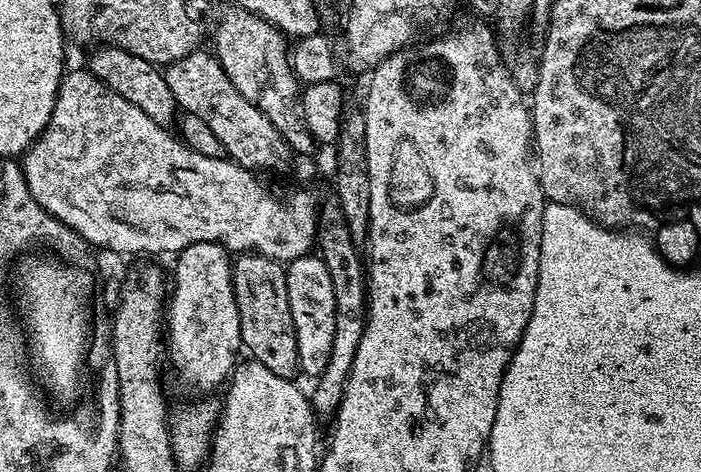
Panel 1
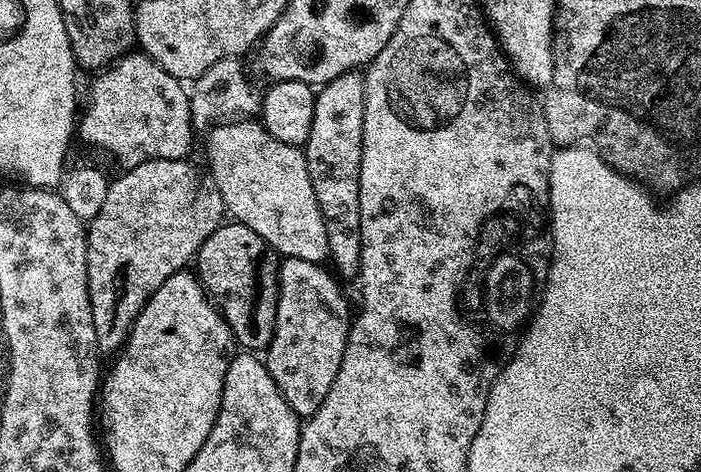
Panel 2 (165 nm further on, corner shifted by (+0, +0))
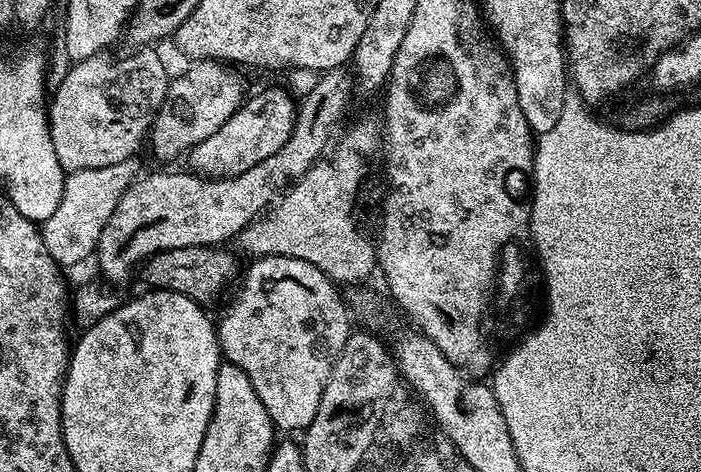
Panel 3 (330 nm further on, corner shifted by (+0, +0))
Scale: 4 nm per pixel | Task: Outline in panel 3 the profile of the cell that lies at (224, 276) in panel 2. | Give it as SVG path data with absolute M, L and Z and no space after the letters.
M205 246L203 248L171 248L169 252L155 252L142 265L144 280L148 283L149 289L177 292L195 300L201 306L208 306L211 300L218 299L228 287L231 289L242 272L242 268L236 265L237 253L227 252L226 249L227 247L224 246Z

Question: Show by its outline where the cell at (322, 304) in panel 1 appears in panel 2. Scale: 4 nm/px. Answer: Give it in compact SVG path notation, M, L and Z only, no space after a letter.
M302 258L281 259L274 338L266 349L266 363L282 398L301 418L312 416L330 394L346 350L350 312L348 316L348 304L335 279L324 264L302 262Z

